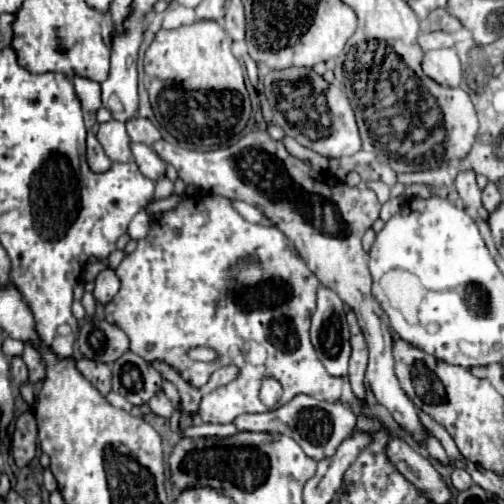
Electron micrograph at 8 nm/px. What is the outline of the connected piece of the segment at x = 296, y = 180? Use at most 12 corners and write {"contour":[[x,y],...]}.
{"contour":[[268,132],[152,150],[184,184],[256,206],[354,310],[366,382],[414,442],[362,236],[380,214]]}

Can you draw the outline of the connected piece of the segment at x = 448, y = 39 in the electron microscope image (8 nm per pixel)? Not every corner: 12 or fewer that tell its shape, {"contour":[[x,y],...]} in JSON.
{"contour":[[420,34],[422,50],[454,46],[452,34]]}

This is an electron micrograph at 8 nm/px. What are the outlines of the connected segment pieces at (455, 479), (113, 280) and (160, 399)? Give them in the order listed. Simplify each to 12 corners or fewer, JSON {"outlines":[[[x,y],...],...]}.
{"outlines":[[[454,468],[452,484],[458,492],[472,486],[470,474]],[[112,268],[96,278],[94,298],[108,304],[120,288]],[[158,392],[150,402],[156,416],[170,418],[174,412],[172,402]]]}

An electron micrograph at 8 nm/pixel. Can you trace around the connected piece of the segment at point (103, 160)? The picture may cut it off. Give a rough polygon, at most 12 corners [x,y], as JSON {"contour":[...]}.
{"contour":[[88,130],[88,166],[92,172],[106,172],[110,158]]}

